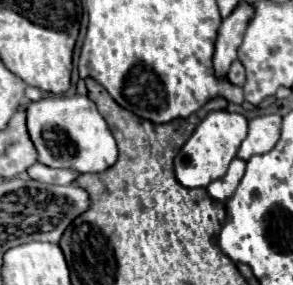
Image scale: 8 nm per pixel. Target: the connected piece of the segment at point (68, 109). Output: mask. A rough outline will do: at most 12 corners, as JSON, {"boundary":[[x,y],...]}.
{"boundary":[[44,97],[26,129],[48,167],[100,173],[118,159],[96,105]]}

